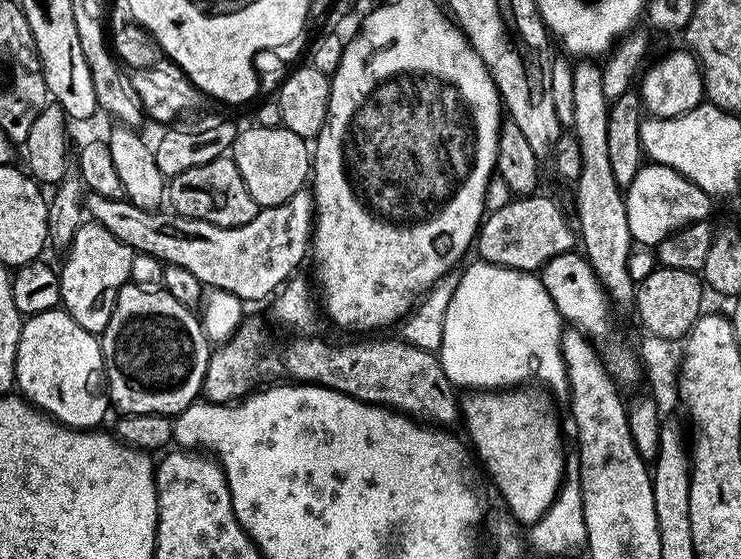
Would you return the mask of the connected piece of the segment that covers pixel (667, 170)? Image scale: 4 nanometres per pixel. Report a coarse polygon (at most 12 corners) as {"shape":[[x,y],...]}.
{"shape":[[653,162],[626,189],[630,234],[657,246],[707,221],[713,197]]}

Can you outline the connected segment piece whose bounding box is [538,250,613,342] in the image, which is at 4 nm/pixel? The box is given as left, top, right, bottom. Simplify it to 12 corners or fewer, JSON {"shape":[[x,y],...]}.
{"shape":[[558,254],[538,275],[565,321],[596,342],[613,309],[587,256]]}

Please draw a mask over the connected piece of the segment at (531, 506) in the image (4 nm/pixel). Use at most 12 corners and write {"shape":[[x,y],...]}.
{"shape":[[531,387],[472,390],[462,425],[531,526],[564,481],[556,412]]}

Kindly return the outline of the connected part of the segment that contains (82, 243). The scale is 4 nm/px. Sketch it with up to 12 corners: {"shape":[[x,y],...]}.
{"shape":[[86,222],[59,265],[60,304],[102,334],[134,253]]}

